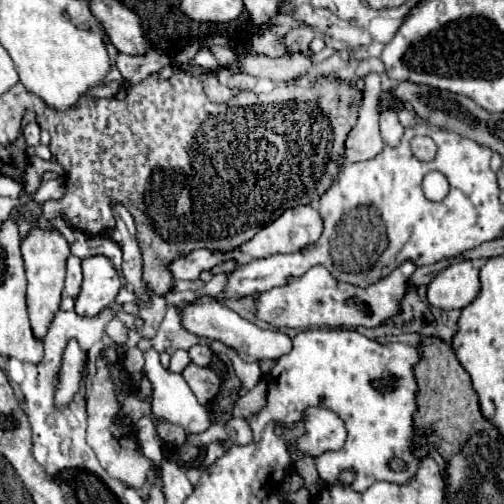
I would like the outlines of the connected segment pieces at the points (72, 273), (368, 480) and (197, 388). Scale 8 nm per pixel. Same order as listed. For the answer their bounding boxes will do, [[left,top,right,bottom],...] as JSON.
[[65,256,83,298],[261,328,419,492],[183,364,221,404]]

